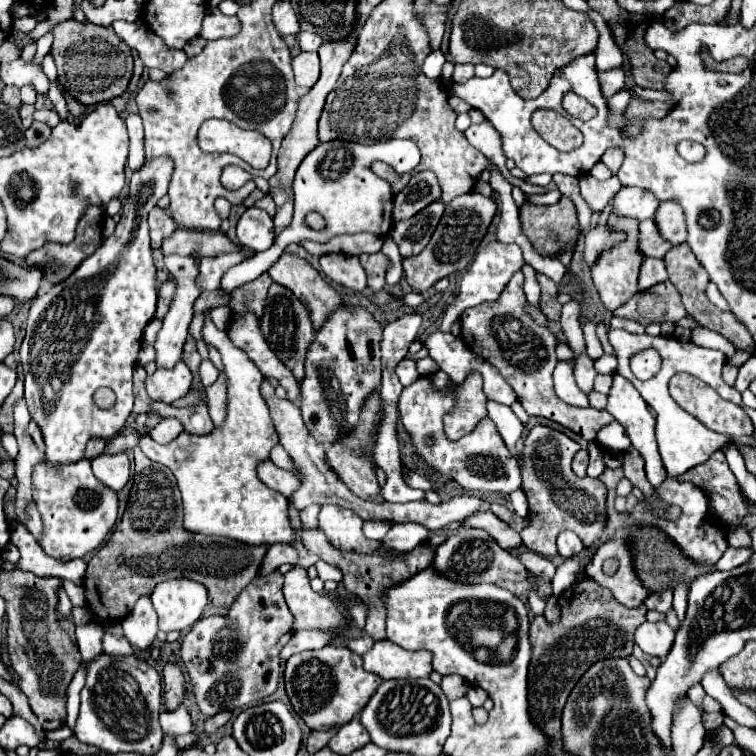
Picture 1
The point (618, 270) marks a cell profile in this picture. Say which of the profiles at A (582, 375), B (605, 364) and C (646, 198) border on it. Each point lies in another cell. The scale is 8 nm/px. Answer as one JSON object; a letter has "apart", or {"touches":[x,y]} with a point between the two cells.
{"A":"apart","B":"apart","C":{"touches":[625,217]}}

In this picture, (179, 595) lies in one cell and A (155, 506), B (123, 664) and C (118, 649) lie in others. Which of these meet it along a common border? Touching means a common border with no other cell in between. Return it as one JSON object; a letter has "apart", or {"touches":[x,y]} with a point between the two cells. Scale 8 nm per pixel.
{"A":{"touches":[184,578]},"B":"apart","C":"apart"}

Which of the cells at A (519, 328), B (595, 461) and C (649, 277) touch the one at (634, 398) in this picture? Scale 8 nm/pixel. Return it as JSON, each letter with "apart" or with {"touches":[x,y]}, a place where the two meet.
{"A":{"touches":[609,414]},"B":"apart","C":"apart"}

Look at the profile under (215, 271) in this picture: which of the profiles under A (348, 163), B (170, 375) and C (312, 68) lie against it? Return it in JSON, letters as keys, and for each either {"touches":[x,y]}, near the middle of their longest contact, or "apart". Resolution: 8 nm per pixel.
{"A":{"touches":[227,270]},"B":"apart","C":"apart"}

